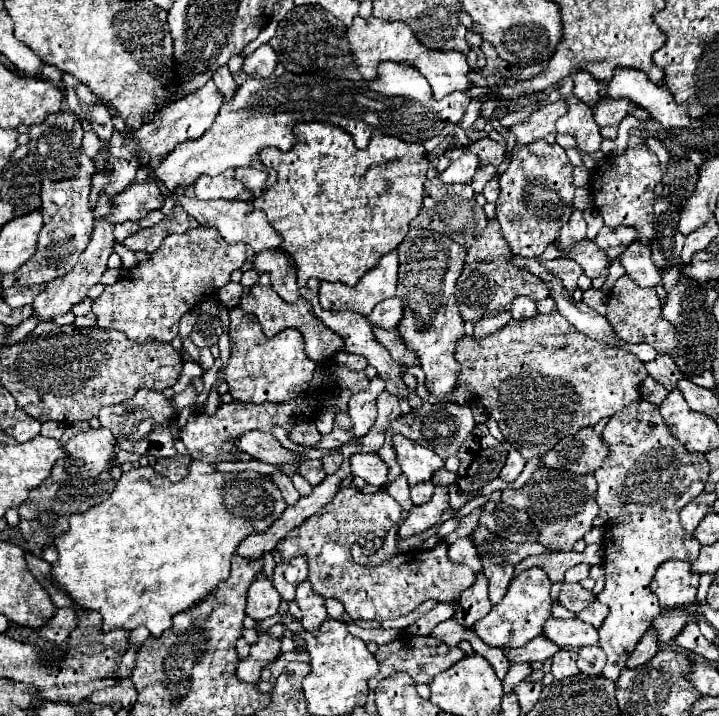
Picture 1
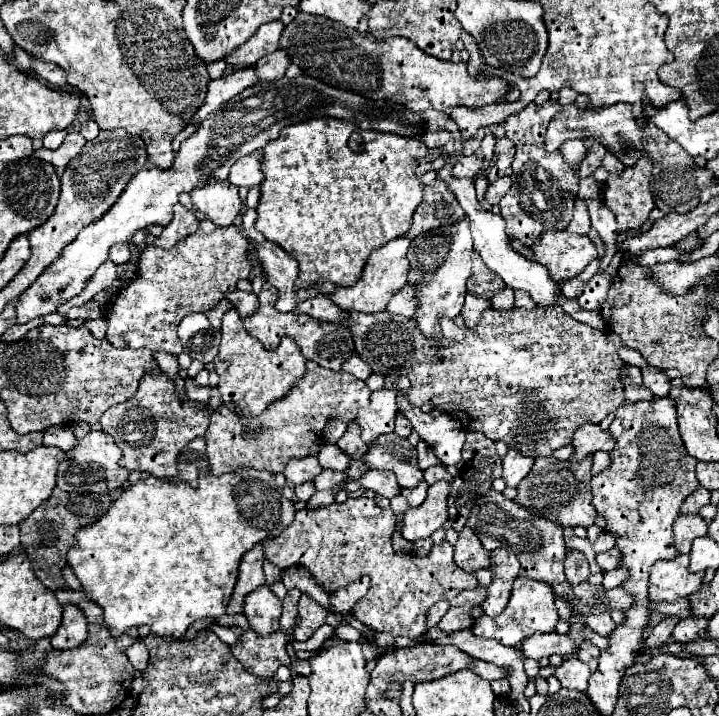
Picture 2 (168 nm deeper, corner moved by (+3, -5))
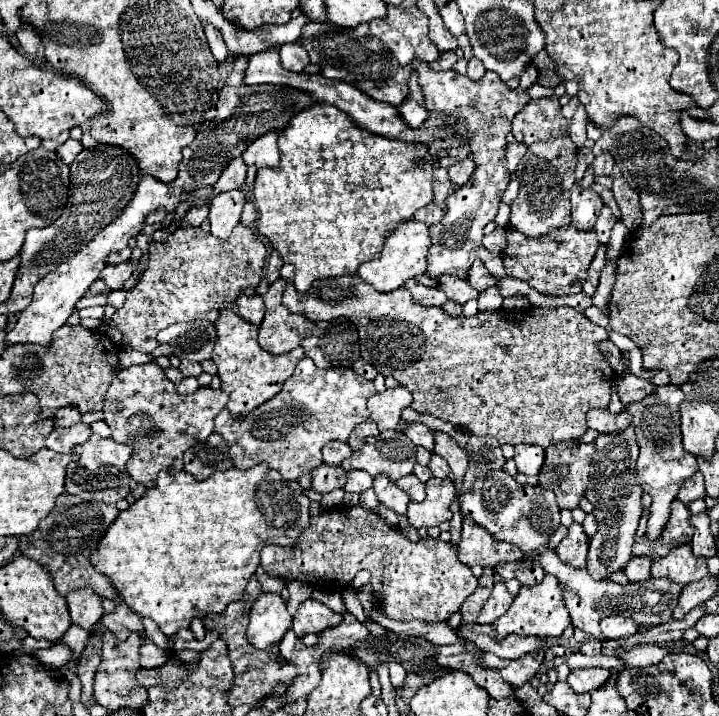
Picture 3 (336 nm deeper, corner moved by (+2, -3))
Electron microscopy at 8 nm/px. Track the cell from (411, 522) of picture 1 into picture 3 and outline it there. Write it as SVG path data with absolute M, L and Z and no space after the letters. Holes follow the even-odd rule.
M430 477L426 483L426 499L422 503L410 501L406 517L414 529L430 529L452 517L450 503L456 497L456 487L450 479Z

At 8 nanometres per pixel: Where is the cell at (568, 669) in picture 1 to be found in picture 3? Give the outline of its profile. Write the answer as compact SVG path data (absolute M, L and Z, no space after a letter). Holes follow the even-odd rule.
M592 667L592 669L572 669L568 675L568 683L576 693L586 693L598 689L610 677L608 669Z

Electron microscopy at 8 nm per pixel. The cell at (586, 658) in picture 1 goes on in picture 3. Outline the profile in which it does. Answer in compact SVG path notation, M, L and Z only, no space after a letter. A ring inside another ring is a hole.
M588 637L580 647L582 655L600 655L600 651L602 651L602 641L596 637Z

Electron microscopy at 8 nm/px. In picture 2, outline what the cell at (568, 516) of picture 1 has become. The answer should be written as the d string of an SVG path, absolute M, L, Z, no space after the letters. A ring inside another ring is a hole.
M537 457L529 475L519 483L515 501L533 511L535 515L553 519L563 527L567 525L591 527L597 511L593 507L589 471L591 471L591 457L585 457L583 461L559 461L555 457Z

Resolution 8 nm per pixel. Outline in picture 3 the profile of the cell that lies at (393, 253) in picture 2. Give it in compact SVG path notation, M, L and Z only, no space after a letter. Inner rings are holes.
M410 219L406 223L400 223L398 229L384 241L384 249L382 249L380 257L370 263L362 263L356 275L362 277L362 281L366 281L368 285L374 285L374 289L380 289L380 293L390 293L390 291L402 287L402 283L406 279L426 273L428 247L430 247L428 227L420 221Z

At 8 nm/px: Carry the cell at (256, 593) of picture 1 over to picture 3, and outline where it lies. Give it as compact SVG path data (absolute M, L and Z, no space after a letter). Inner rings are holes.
M260 593L250 611L250 625L246 637L258 649L278 643L292 627L292 615L278 593Z

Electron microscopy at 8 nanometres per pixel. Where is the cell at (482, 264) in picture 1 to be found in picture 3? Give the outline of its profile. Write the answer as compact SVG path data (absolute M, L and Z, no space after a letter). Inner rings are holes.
M476 259L474 263L472 263L472 267L470 267L470 273L468 273L468 283L476 289L476 291L486 291L488 287L494 287L494 285L498 285L498 279L486 269L486 265L480 261L480 259Z

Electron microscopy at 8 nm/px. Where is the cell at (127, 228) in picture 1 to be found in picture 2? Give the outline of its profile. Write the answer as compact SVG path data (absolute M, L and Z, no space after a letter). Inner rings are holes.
M127 243L113 247L113 251L111 251L109 255L111 255L111 261L113 261L113 263L117 263L117 265L119 265L119 263L129 261L129 247L127 247Z

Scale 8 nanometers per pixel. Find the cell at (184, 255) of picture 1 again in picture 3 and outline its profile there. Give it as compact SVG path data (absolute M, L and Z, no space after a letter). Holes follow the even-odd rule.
M236 225L226 241L214 237L212 233L204 233L196 227L178 227L166 241L150 243L148 251L148 271L140 277L138 285L126 293L122 309L118 309L112 315L112 325L122 333L122 345L142 353L152 353L158 347L156 335L160 333L160 329L166 329L168 325L186 319L208 319L214 323L218 319L218 309L222 303L236 301L240 293L254 295L254 287L262 279L264 261L268 255L264 243L258 237L254 237L254 231L250 227L244 225Z

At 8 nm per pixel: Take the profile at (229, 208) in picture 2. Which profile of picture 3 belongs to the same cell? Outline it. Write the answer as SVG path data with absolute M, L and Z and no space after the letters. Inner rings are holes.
M242 189L226 191L226 193L212 197L210 205L208 205L208 209L210 209L210 213L208 213L210 233L220 237L220 239L230 237L232 229L240 223L244 203L246 203L246 193Z

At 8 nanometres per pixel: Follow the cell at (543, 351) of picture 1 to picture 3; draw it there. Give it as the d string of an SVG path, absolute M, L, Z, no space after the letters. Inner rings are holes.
M284 264L280 271L280 276L286 281L286 291L282 297L282 303L286 305L288 311L304 315L312 321L326 321L326 319L336 319L336 317L346 317L348 321L352 321L356 325L358 337L360 337L360 353L364 361L370 361L378 373L382 375L392 375L396 377L404 387L410 389L412 393L412 409L418 413L430 413L442 421L448 421L452 425L462 427L464 431L472 433L472 435L490 435L496 437L500 445L510 443L510 445L520 445L520 443L528 443L528 445L540 445L542 449L562 443L562 441L574 441L580 435L586 433L586 413L588 409L606 409L610 403L610 393L612 393L612 383L616 381L616 373L612 371L612 367L608 365L608 361L604 359L604 355L600 353L600 343L608 341L608 333L604 327L592 323L584 313L572 309L572 307L532 307L528 311L490 311L490 313L476 313L472 317L452 317L448 313L444 313L438 307L422 307L416 305L410 297L410 293L400 287L396 291L390 293L380 293L376 291L372 285L360 281L356 275L342 275L342 277L334 277L334 279L320 279L314 281L314 285L306 291L306 293L298 293L294 289L293 277L295 269L291 264Z

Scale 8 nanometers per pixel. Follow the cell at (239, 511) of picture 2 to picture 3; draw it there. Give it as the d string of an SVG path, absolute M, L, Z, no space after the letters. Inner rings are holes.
M258 463L244 471L216 471L204 481L196 481L186 471L174 475L160 473L154 487L148 487L140 499L136 499L126 511L120 511L116 521L98 541L98 547L92 549L90 561L98 573L112 581L120 601L124 601L132 613L138 617L150 617L158 623L164 635L172 637L180 629L190 627L194 617L220 613L228 603L238 601L248 579L256 573L262 547L270 543L294 545L300 531L308 525L308 505L310 499L302 493L302 487L284 481L282 475L266 463ZM256 501L266 501L266 515Z

